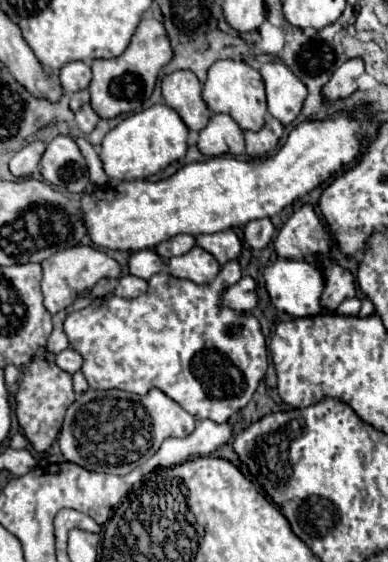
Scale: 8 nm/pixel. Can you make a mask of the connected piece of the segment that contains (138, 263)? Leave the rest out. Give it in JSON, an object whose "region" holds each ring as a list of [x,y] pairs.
{"region":[[[139,250],[133,252],[129,258],[129,270],[133,276],[149,280],[153,274],[165,272],[167,270],[167,262],[165,258],[161,258],[155,250]]]}

